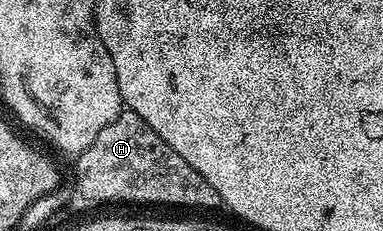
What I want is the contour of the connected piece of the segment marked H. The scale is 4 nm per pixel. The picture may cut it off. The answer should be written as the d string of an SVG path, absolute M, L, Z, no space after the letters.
M128 109L122 110L121 115L115 117L111 125L107 125L107 129L101 130L99 137L95 137L95 141L91 141L91 145L87 145L87 149L83 149L80 155L76 156L75 163L75 180L86 186L86 195L92 195L96 199L154 199L189 204L215 204L219 197L219 193L211 189L210 183L200 173L195 173L195 169L191 169L191 165L187 165L187 161L183 161L183 157L179 157L179 153L175 153L175 149L171 149L171 145L167 145L163 137L159 137L159 133L155 133L155 129L151 129L151 125L143 121L143 117Z

